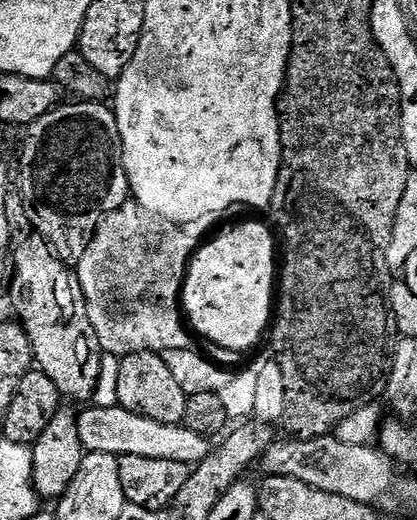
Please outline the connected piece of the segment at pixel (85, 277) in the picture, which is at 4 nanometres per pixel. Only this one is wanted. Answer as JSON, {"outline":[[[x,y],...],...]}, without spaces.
{"outline":[[[134,202],[121,205],[116,212],[109,214],[99,223],[95,236],[89,242],[89,250],[85,250],[85,254],[78,262],[77,275],[87,303],[87,317],[97,334],[100,349],[108,357],[111,355],[122,358],[138,352],[162,354],[192,347],[192,333],[181,311],[183,280],[187,277],[188,268],[191,267],[192,256],[212,235],[211,226],[211,220],[174,224],[153,214],[153,210],[147,210],[145,206]]]}

